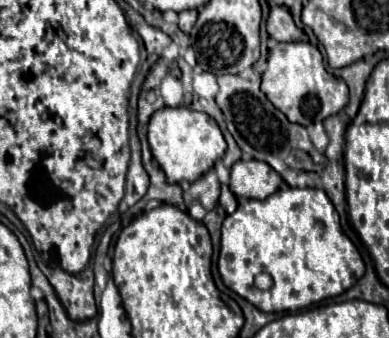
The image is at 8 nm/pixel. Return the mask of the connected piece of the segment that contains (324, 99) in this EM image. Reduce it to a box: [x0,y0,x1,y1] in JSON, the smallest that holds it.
[262,43,348,125]

